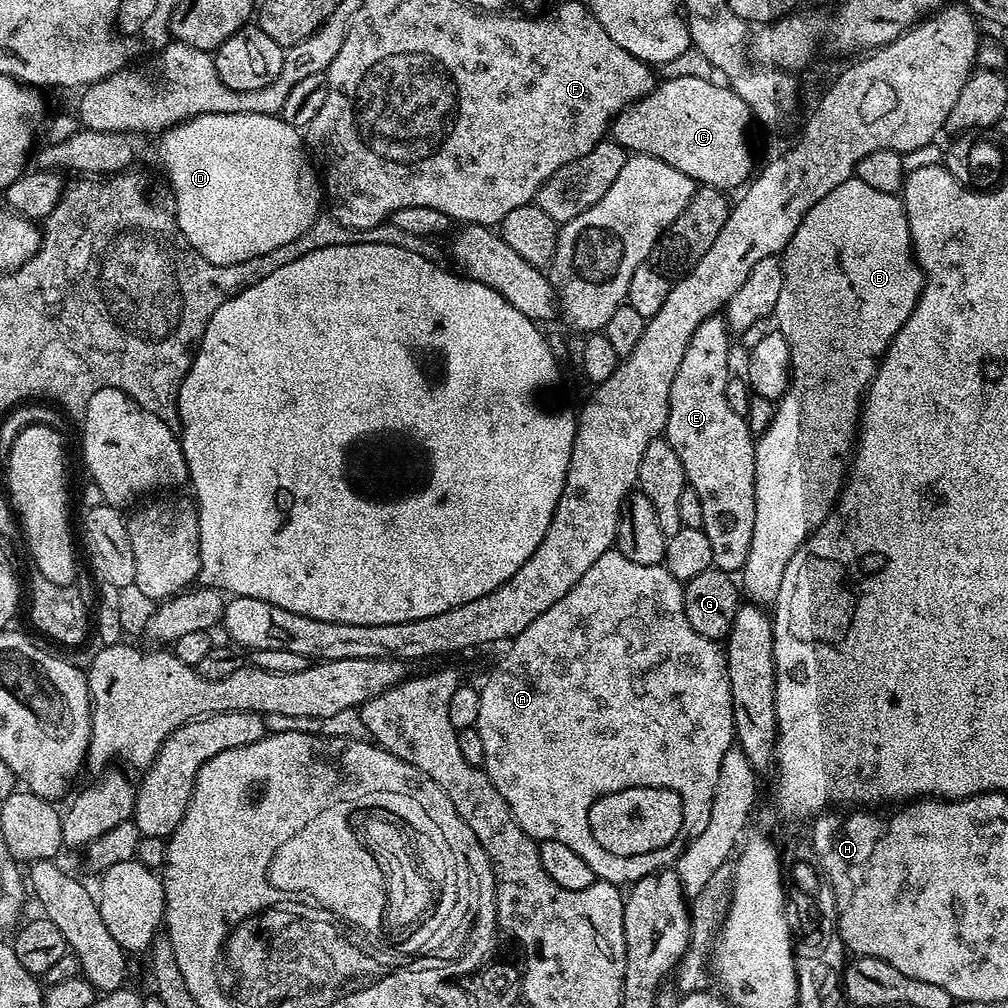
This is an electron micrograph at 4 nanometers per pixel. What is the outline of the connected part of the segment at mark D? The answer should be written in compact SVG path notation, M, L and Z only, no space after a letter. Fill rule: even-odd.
M202 114L159 133L157 140L156 160L161 170L168 172L168 184L176 199L176 224L188 245L206 262L230 266L270 254L270 250L294 242L298 234L306 234L321 215L322 180L310 159L305 137L301 129L290 126L279 115Z

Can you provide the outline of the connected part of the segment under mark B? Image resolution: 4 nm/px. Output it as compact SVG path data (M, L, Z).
M850 179L846 182L842 182L838 186L834 186L834 190L830 190L830 194L826 194L826 198L822 198L818 201L813 208L806 214L806 218L802 218L802 222L798 226L798 230L794 234L794 238L790 238L790 242L784 247L782 253L782 263L784 266L784 281L782 282L782 294L778 294L778 302L776 303L776 310L774 313L775 327L786 338L786 342L790 346L790 366L792 371L788 377L788 389L784 391L783 396L779 400L775 401L776 413L774 418L766 426L766 430L756 440L756 457L754 458L754 538L750 542L750 554L746 554L746 562L742 569L742 577L744 576L744 584L742 580L742 592L745 597L751 603L761 606L775 605L778 598L778 590L782 590L782 574L786 574L786 565L790 562L790 558L794 558L794 550L798 550L798 546L802 546L802 542L806 539L815 528L822 523L828 513L831 512L835 506L837 500L840 498L840 490L844 486L846 479L846 473L850 467L850 461L852 459L852 453L854 451L854 445L856 443L856 437L858 435L858 425L860 422L860 414L862 411L862 401L864 394L868 390L868 384L872 381L872 377L876 375L877 363L884 359L884 352L890 346L890 342L894 338L894 334L898 334L898 330L902 330L902 326L906 322L906 318L910 318L910 314L914 310L914 306L918 302L918 298L922 294L924 289L924 273L921 272L920 267L916 265L916 258L912 255L912 239L910 238L910 226L908 225L908 219L904 213L904 201L895 192L883 192L882 190L874 190L874 186L866 186L866 182L862 182L858 179Z

